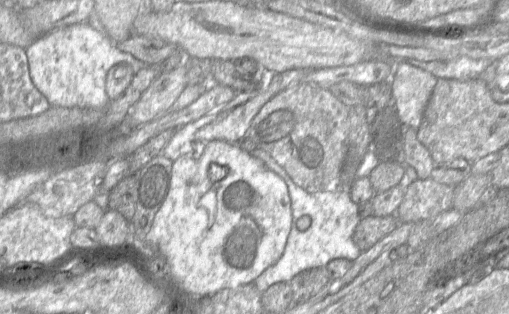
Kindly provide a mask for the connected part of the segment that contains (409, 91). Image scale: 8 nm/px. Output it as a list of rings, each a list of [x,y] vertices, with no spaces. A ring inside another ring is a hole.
[[[406,62],[393,65],[393,75],[389,81],[393,106],[400,120],[408,127],[417,130],[421,125],[437,78]]]

